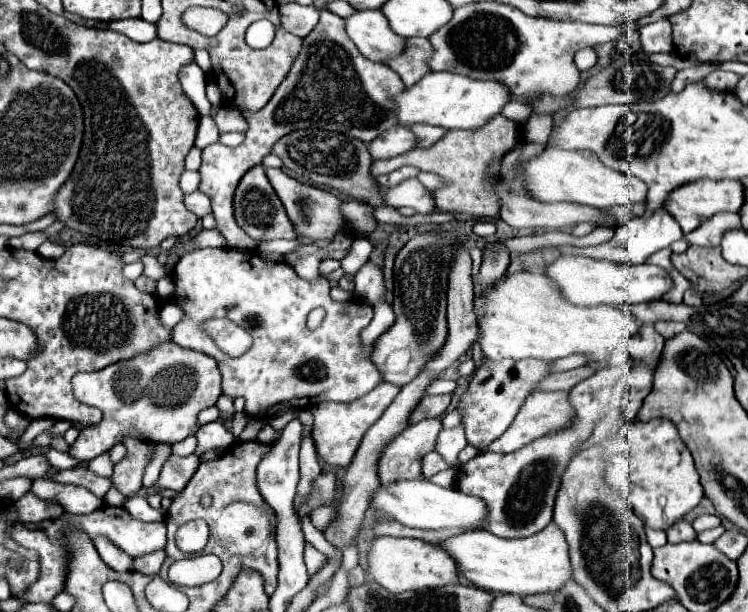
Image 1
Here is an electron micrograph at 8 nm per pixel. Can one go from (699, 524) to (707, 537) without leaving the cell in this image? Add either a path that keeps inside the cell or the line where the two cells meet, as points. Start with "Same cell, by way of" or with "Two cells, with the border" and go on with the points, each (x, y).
Two cells, with the border (695, 533), (704, 532), (704, 530), (711, 530), (712, 528), (717, 528), (718, 526), (724, 524)

